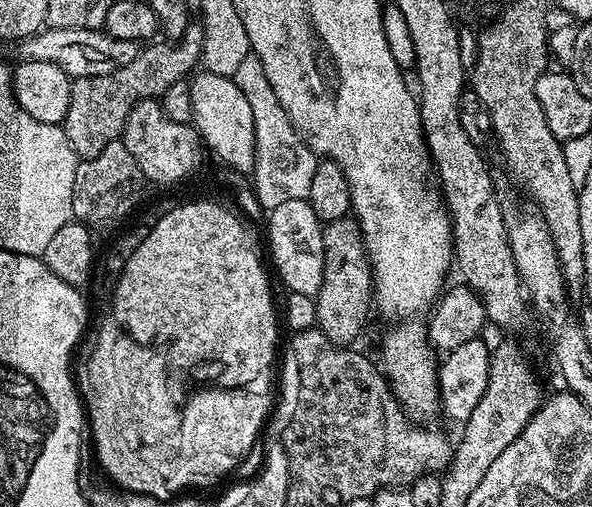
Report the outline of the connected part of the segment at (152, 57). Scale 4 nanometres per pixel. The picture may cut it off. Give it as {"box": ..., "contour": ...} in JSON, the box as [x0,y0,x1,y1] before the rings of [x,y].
{"box":[61,24,200,159],"contour":[[[191,24],[181,38],[144,45],[135,60],[116,65],[105,76],[74,79],[69,112],[61,125],[76,159],[95,158],[114,138],[116,141],[123,133],[129,112],[142,98],[158,99],[169,84],[184,81],[200,65],[200,37],[200,27]]]}

